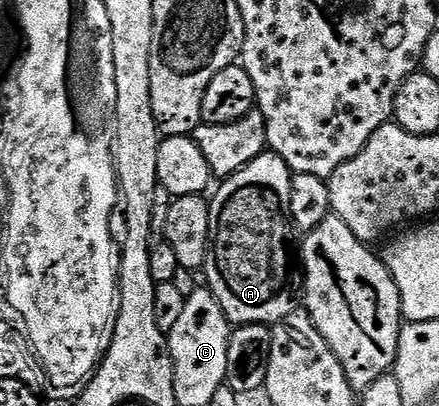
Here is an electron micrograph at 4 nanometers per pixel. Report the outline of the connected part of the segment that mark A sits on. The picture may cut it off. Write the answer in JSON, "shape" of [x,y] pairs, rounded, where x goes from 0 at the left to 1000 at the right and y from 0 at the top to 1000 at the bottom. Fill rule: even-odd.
{"shape":[[[622,377],[585,382],[535,431],[494,453],[497,473],[478,505],[478,616],[465,660],[467,704],[503,722],[506,759],[526,798],[633,796],[674,761],[670,695],[683,687],[683,648],[674,635],[672,571],[661,537],[665,424],[638,384]]]}

